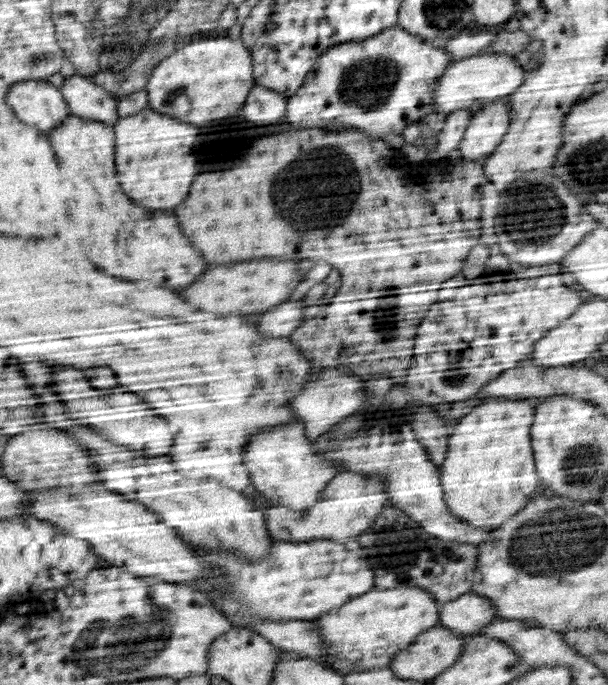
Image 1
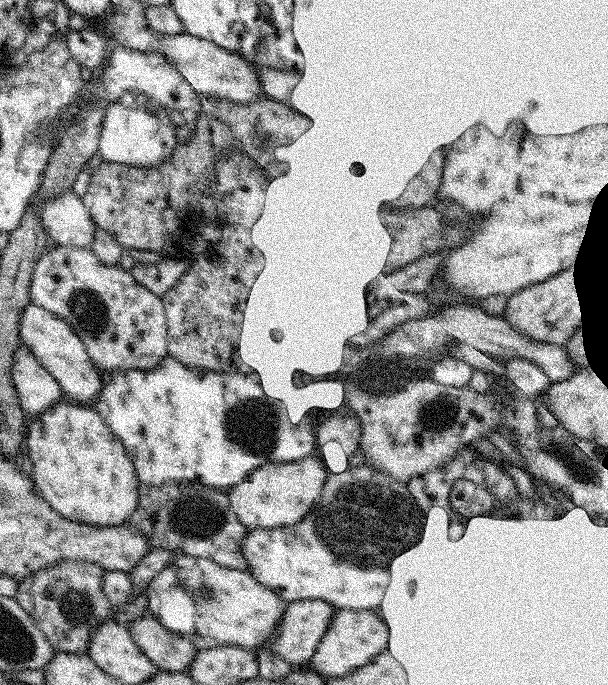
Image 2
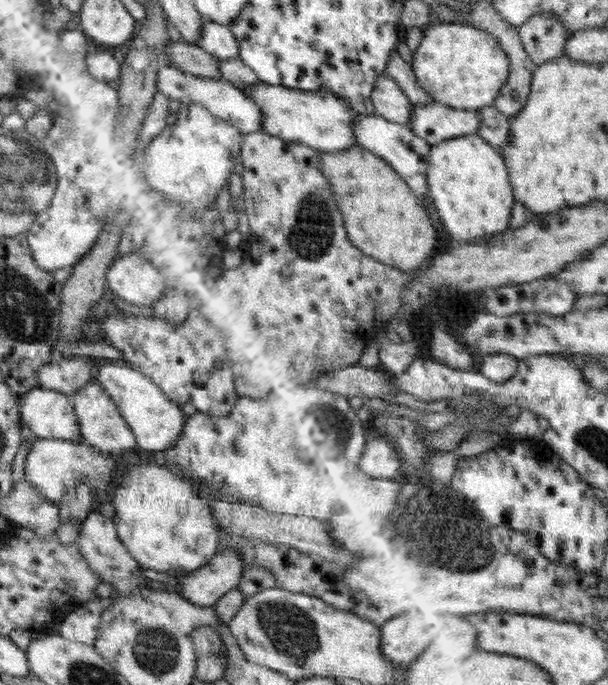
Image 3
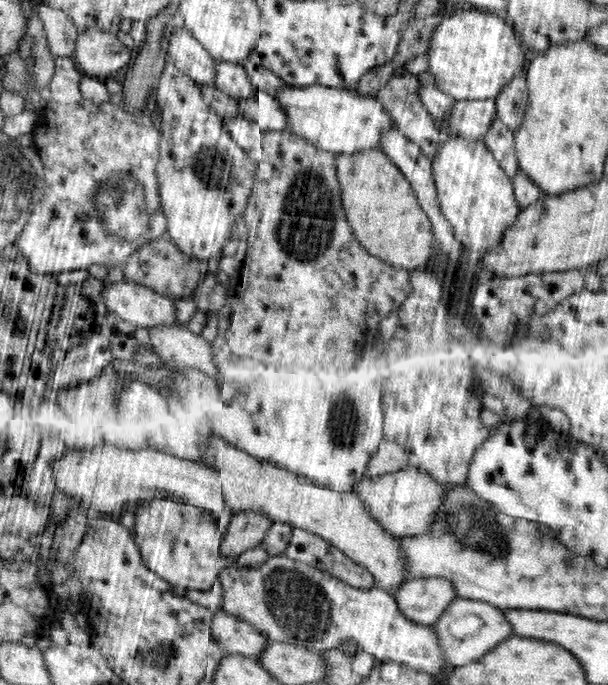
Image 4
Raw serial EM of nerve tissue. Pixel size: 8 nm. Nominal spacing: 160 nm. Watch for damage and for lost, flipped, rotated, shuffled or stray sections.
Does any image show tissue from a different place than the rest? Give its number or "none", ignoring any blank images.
none

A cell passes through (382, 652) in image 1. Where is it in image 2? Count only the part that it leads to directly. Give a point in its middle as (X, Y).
(232, 608)

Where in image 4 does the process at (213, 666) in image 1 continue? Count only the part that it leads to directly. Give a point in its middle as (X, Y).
(471, 629)

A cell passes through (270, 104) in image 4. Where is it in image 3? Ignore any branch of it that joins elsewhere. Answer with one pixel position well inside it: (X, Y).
(223, 99)

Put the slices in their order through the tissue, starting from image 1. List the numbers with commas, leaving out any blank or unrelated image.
1, 2, 3, 4

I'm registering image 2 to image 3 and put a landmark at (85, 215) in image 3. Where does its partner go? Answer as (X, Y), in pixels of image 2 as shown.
(37, 168)

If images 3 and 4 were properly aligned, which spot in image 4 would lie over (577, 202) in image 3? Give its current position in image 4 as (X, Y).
(573, 196)

